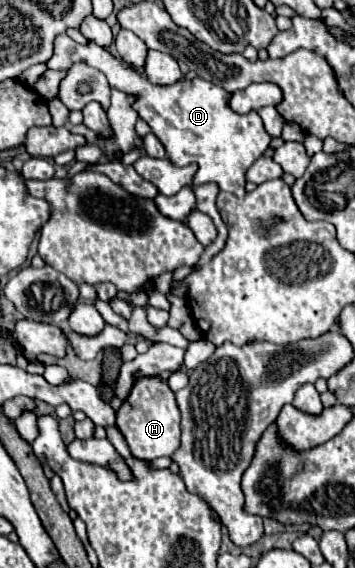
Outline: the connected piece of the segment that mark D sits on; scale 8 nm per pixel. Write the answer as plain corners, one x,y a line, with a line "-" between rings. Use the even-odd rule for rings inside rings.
67,34
57,36
55,52
47,62
47,68
69,70
69,66
77,62
85,62
101,70
107,76
111,88
117,88
135,98
133,108
151,126
151,132
161,140
167,150
167,158
175,166
187,166
191,162
199,166
199,172
193,178
195,186
215,182
221,190
231,192
237,198
245,196
245,172
269,148
273,140
263,128
257,112
235,114
229,108
231,94
203,78
183,78
171,86
157,86
141,76
137,70
133,70
133,66
127,66
123,60
117,60
105,48
97,46
93,40
89,40
87,44
79,44

